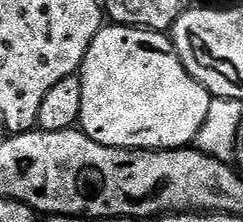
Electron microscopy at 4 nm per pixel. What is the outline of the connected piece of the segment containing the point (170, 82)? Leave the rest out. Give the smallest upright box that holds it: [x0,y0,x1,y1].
[77,24,212,148]

